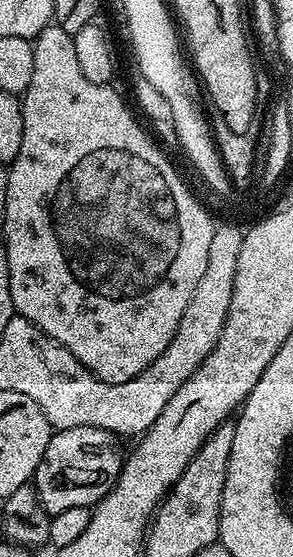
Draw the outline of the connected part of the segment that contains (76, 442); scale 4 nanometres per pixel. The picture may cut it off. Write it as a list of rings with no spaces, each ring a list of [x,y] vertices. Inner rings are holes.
[[[75,427],[53,433],[34,476],[36,495],[49,516],[65,509],[91,509],[110,493],[122,466],[122,451],[120,455],[116,443],[119,443],[117,436],[97,427]]]

